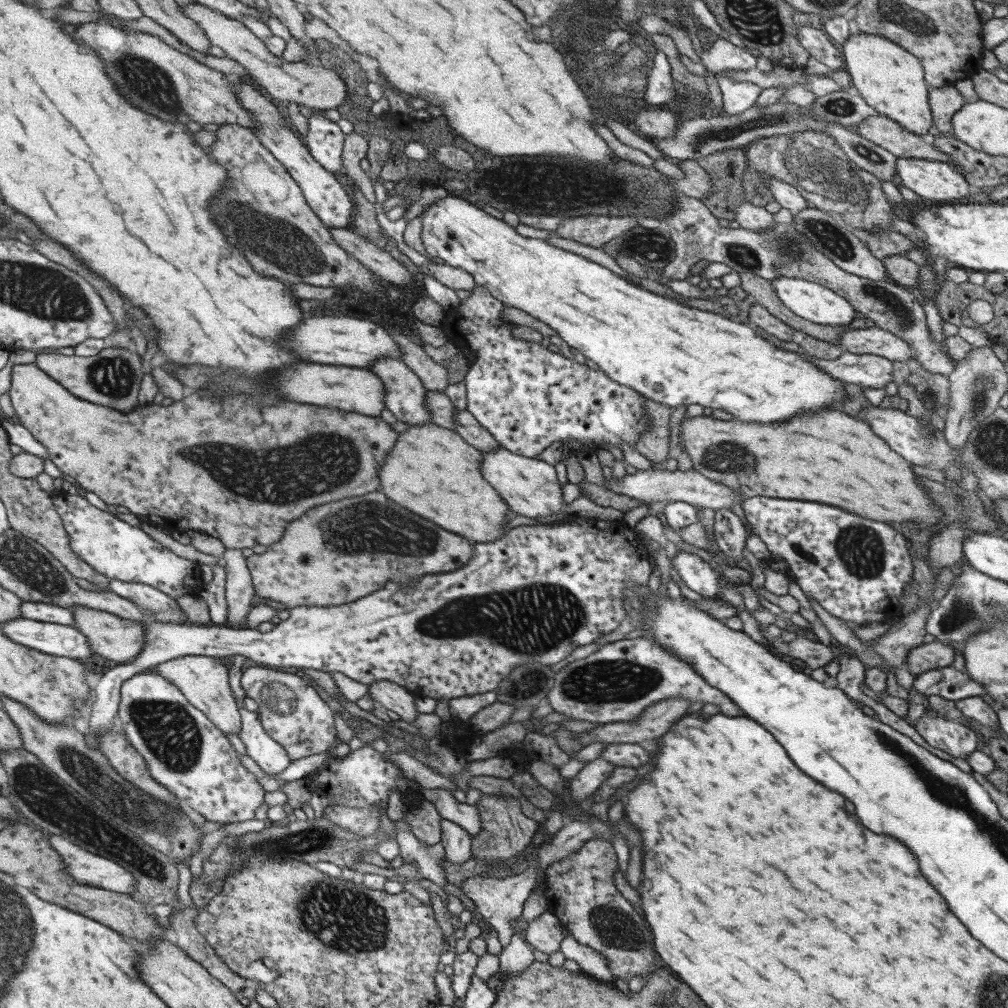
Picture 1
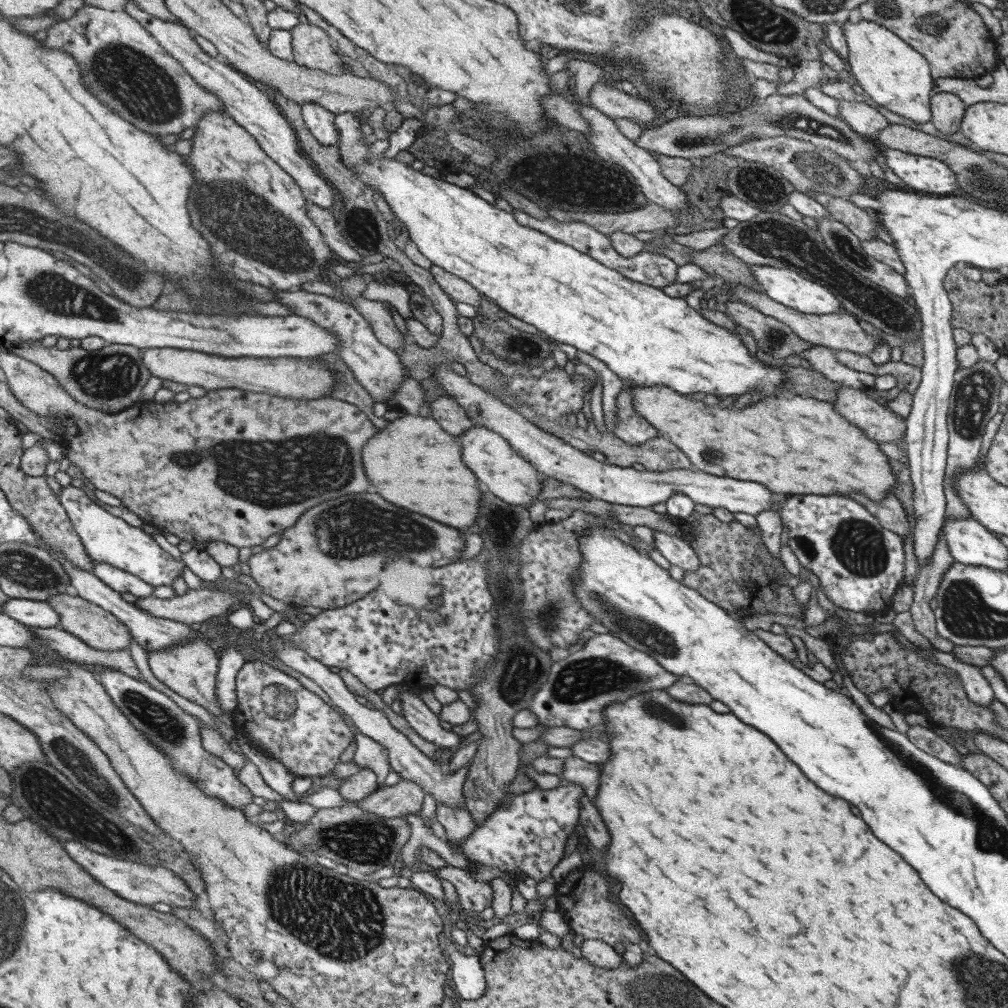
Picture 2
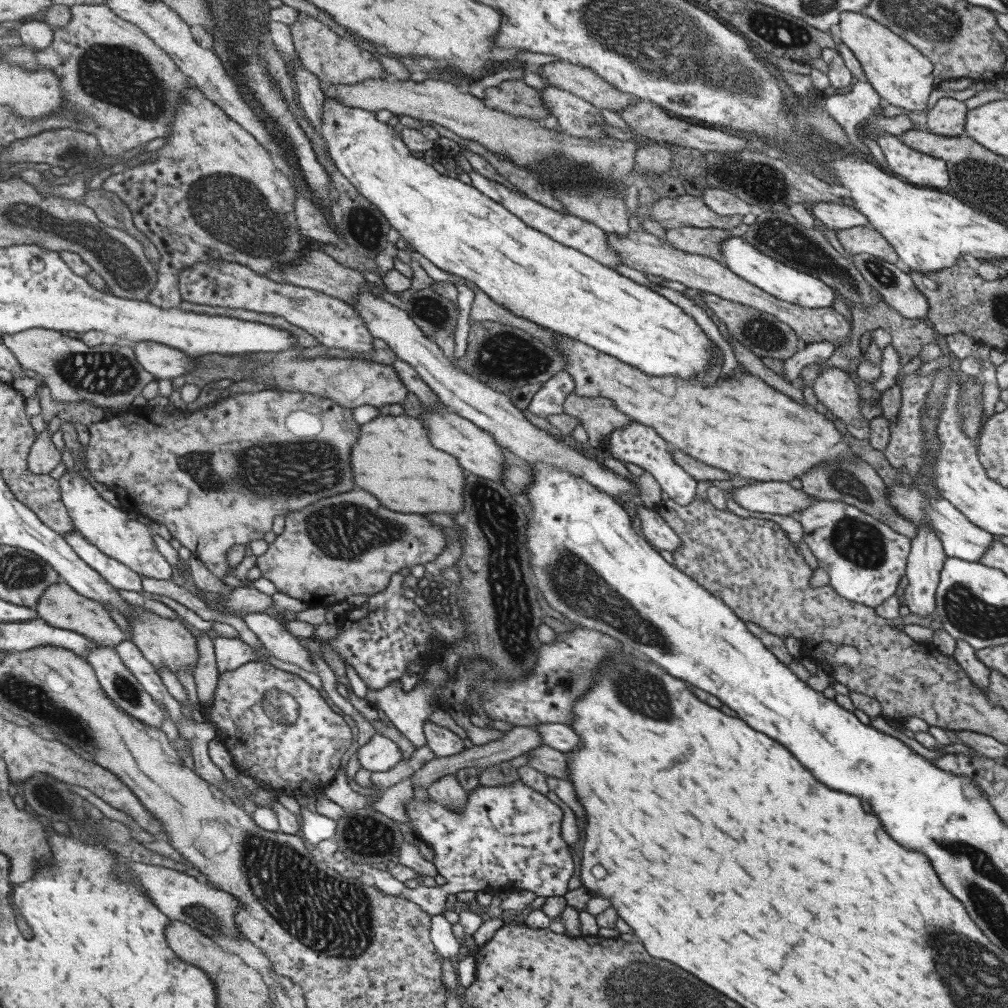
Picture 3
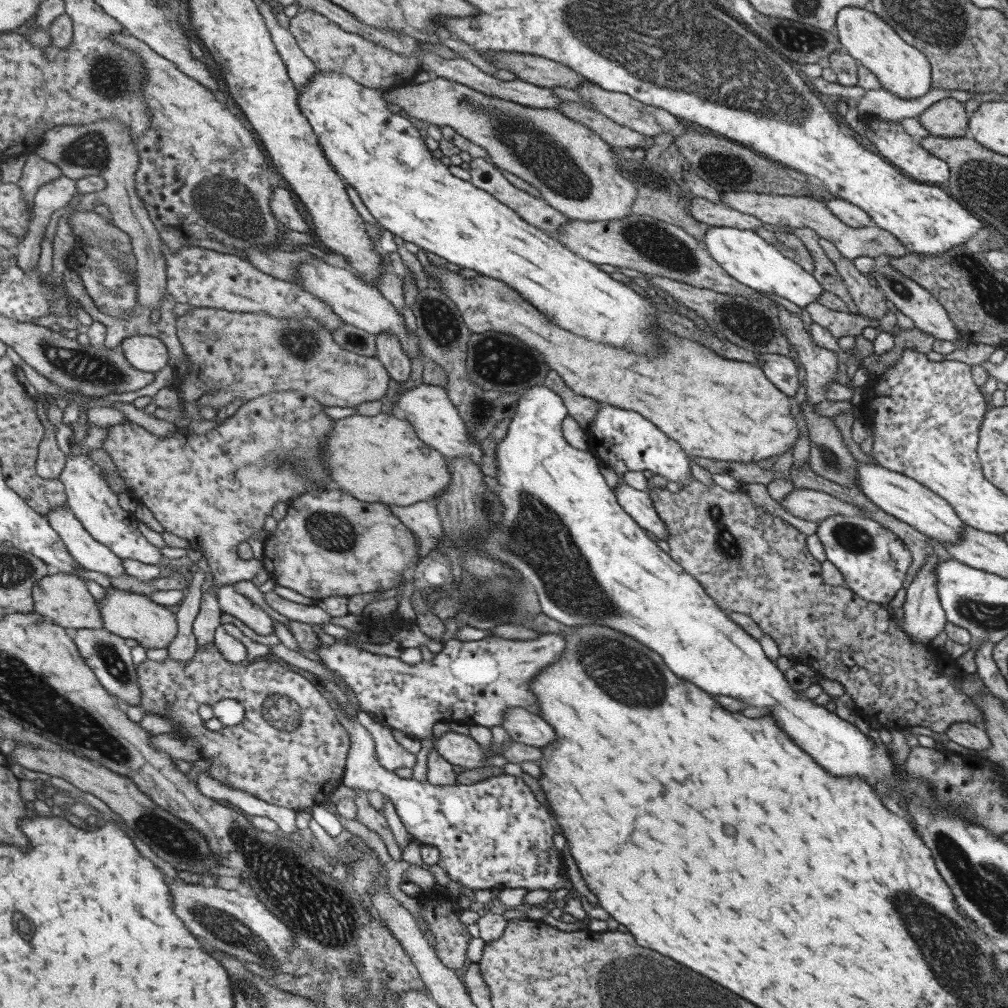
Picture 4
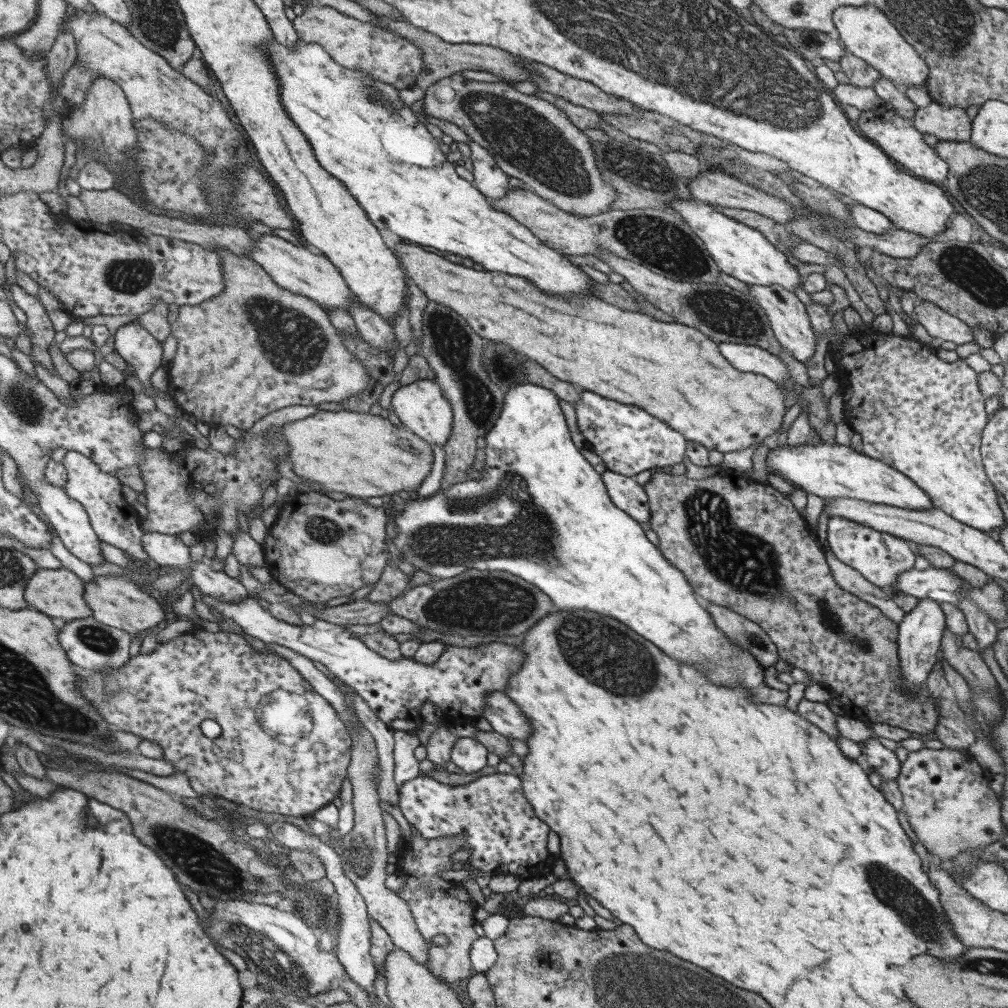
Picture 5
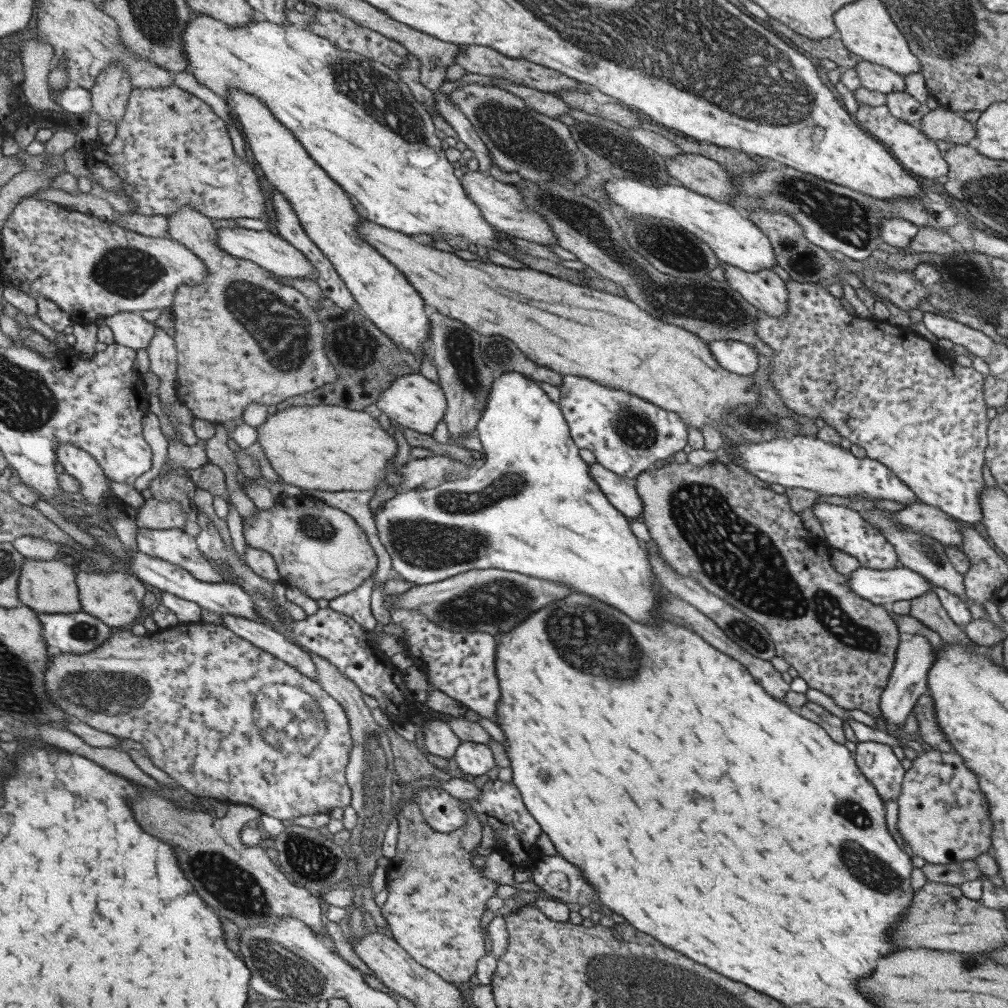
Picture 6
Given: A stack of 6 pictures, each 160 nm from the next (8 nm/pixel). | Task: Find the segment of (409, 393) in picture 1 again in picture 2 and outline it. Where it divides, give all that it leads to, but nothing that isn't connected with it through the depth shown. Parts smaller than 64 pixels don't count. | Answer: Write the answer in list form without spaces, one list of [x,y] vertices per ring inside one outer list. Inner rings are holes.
[[[300,288],[287,291],[274,290],[274,300],[286,306],[291,311],[291,315],[311,320],[337,339],[337,345],[339,345],[337,356],[346,364],[355,380],[375,402],[383,402],[383,404],[388,402],[397,388],[401,386],[401,382],[408,377],[397,354],[377,341],[367,322],[349,303],[337,301],[323,294],[302,291]]]

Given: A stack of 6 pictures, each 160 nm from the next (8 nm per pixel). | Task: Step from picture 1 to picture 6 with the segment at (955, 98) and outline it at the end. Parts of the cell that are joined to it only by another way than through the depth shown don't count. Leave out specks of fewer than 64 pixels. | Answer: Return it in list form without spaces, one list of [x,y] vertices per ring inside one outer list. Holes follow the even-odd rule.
[[[939,107],[928,110],[916,127],[932,141],[941,140],[948,144],[973,144],[974,125],[959,117],[955,111]]]

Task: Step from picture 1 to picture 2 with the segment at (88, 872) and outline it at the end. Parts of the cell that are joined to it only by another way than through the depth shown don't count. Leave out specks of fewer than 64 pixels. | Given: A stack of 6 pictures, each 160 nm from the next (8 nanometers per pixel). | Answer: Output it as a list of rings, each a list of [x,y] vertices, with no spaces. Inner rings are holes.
[[[65,841],[63,844],[67,854],[78,864],[81,864],[86,872],[89,872],[95,880],[125,900],[149,906],[155,904],[155,902],[163,902],[163,904],[168,904],[172,908],[195,906],[196,896],[183,881],[174,876],[173,872],[170,872],[167,868],[161,866],[149,868],[147,864],[139,864],[137,861],[109,857],[87,848],[85,844],[81,844],[79,841]]]

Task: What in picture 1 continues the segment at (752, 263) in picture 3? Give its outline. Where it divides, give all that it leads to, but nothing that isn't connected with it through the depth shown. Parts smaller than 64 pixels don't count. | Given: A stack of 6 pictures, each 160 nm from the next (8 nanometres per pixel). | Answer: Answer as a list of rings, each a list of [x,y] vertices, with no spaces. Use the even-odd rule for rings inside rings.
[[[787,277],[774,278],[771,283],[778,299],[795,316],[799,316],[805,321],[821,325],[847,326],[857,317],[853,307],[842,296],[835,294],[831,289],[825,288],[823,285],[808,280]]]

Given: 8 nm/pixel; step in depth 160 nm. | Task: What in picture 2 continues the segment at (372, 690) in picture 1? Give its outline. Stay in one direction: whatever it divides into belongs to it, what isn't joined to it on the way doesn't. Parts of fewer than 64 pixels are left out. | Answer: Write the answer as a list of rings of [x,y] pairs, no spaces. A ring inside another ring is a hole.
[[[406,690],[399,693],[397,698],[403,702],[401,716],[423,740],[442,748],[458,745],[462,741],[463,736],[444,730],[439,725],[438,715],[429,711],[418,695]]]

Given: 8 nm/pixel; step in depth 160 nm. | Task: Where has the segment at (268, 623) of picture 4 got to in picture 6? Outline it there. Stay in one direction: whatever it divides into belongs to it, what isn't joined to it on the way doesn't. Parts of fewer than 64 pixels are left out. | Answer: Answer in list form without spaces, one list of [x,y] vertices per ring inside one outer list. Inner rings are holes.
[[[145,527],[136,529],[136,550],[146,555],[159,557],[181,567],[191,576],[205,582],[227,581],[225,576],[215,571],[196,547],[196,540],[181,528],[155,530]]]

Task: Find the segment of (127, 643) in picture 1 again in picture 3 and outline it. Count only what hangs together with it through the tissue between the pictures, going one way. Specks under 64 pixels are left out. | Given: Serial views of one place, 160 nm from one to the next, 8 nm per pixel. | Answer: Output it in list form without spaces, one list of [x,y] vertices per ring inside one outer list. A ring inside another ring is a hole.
[[[65,582],[52,584],[43,594],[38,606],[35,608],[41,618],[51,626],[72,630],[83,634],[97,644],[110,647],[117,646],[126,638],[125,634],[117,627],[117,624],[109,617],[103,603],[81,596],[74,588]]]

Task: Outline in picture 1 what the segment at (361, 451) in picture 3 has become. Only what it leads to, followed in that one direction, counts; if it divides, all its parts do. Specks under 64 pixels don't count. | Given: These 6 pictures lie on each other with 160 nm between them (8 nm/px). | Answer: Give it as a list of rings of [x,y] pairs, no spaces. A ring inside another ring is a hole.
[[[433,423],[408,425],[405,431],[397,435],[392,447],[391,454],[385,456],[379,468],[381,492],[389,500],[411,510],[413,514],[435,522],[443,530],[467,538],[472,544],[496,541],[508,530],[509,522],[504,523],[508,506],[479,472],[481,452],[467,444],[454,430]]]

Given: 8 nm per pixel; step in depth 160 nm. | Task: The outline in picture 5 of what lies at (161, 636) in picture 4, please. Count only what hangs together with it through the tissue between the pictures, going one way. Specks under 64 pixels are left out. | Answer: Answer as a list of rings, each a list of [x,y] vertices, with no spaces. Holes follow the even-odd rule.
[[[127,575],[96,576],[86,582],[85,600],[90,603],[94,617],[107,626],[139,635],[139,630],[147,630],[157,626],[163,620],[163,610],[157,600],[143,594]]]

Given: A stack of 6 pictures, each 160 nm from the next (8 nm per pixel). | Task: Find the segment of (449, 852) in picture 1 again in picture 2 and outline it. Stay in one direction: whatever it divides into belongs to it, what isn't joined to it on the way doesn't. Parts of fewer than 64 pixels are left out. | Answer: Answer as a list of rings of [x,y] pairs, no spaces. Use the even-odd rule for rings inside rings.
[[[436,804],[435,819],[445,830],[446,842],[451,847],[467,840],[467,836],[475,828],[475,823],[469,816],[465,805],[463,808],[449,808],[445,804]]]

